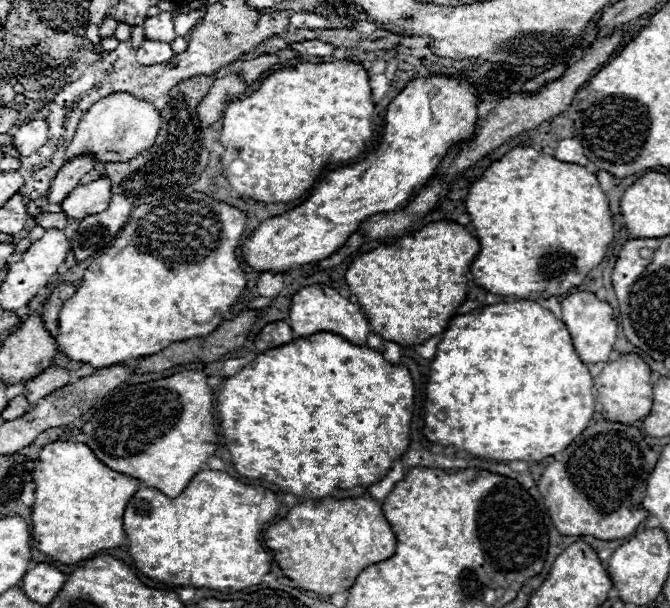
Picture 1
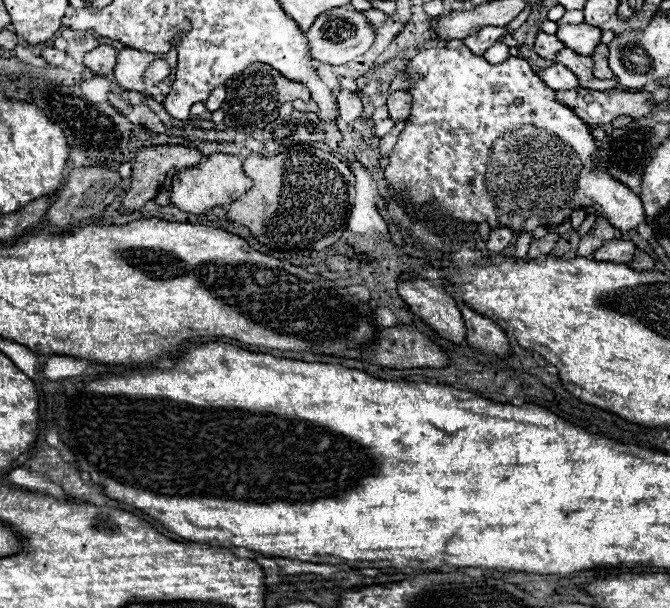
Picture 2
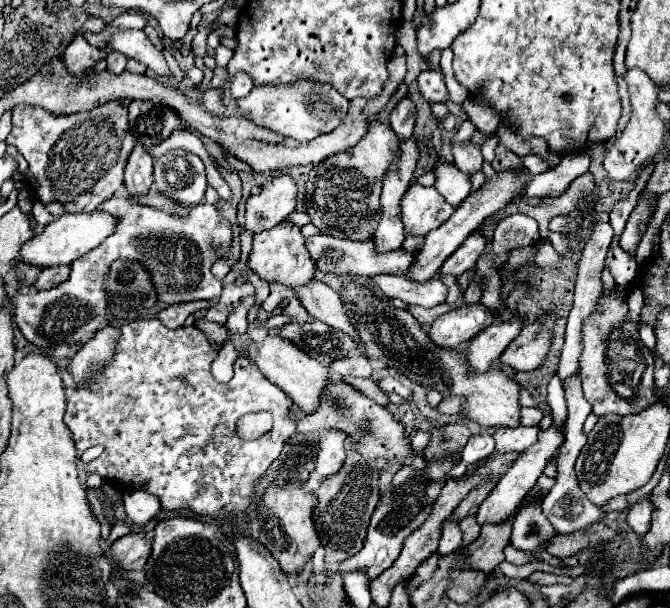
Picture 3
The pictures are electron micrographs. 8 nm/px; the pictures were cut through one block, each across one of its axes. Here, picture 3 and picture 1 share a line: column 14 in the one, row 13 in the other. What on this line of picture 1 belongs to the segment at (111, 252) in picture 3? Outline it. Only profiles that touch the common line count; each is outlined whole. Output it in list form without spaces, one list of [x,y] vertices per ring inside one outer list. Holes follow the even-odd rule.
[[[294,12],[290,16],[290,26],[294,28],[310,28],[310,30],[324,30],[330,28],[330,20],[318,12]]]

